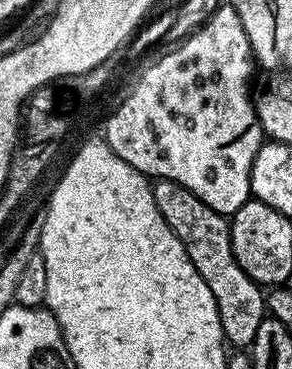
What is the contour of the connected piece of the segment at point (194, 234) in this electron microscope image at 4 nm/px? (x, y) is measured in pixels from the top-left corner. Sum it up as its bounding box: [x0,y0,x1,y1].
[152,178,268,349]

